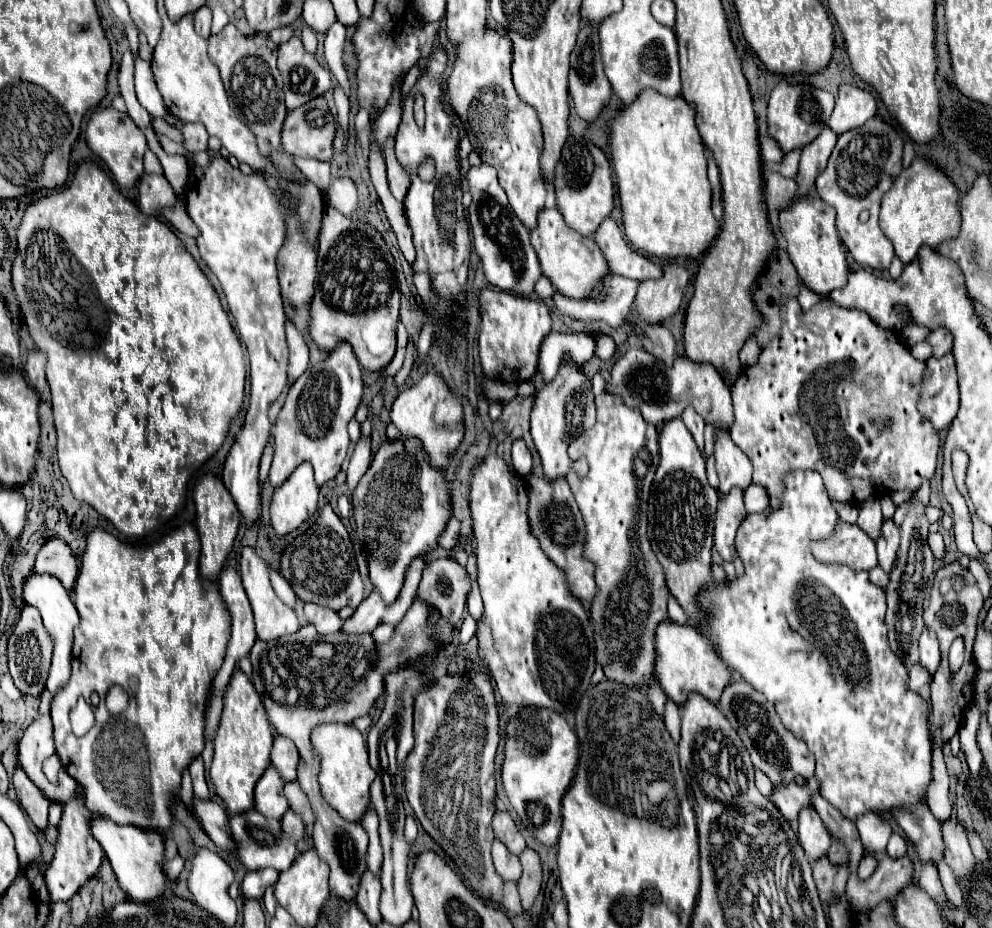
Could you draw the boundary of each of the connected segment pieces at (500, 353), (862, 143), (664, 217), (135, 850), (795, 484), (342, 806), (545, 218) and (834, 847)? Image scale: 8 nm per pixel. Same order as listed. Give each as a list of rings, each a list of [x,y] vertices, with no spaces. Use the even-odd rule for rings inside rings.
[[[482,289],[479,294],[480,328],[478,336],[478,350],[481,354],[481,366],[483,374],[487,378],[503,378],[505,382],[525,382],[537,372],[537,360],[539,360],[539,348],[543,338],[551,332],[551,316],[549,308],[543,300],[529,300],[511,292],[496,292],[490,289]]]
[[[875,116],[861,128],[853,128],[839,136],[827,168],[815,180],[815,190],[819,198],[833,206],[837,212],[835,220],[843,244],[863,268],[887,268],[895,256],[891,242],[879,228],[877,216],[883,194],[891,188],[893,180],[903,170],[901,152],[901,136],[889,124]]]
[[[649,88],[641,92],[641,96],[631,106],[619,110],[617,118],[611,122],[611,164],[617,176],[627,240],[643,254],[655,258],[703,258],[717,238],[719,222],[711,214],[707,158],[693,120],[693,106],[685,104],[681,96],[665,98]]]
[[[93,816],[91,820],[91,832],[97,838],[97,842],[103,846],[111,868],[117,876],[117,884],[121,890],[135,902],[153,902],[157,900],[167,886],[167,880],[163,876],[163,856],[165,856],[165,838],[159,832],[151,830],[141,830],[135,826],[121,828],[113,824],[111,820],[105,820],[101,816]]]
[[[793,470],[789,474],[783,476],[783,498],[781,498],[781,508],[767,512],[767,514],[749,514],[737,532],[735,546],[738,557],[745,566],[745,574],[743,578],[735,578],[733,582],[727,584],[717,584],[713,588],[709,588],[705,594],[699,596],[699,606],[711,614],[709,620],[709,628],[707,628],[707,636],[713,640],[713,644],[717,644],[721,658],[725,660],[725,664],[729,664],[729,668],[733,672],[737,672],[739,676],[743,676],[743,680],[747,680],[755,690],[763,692],[765,698],[769,702],[775,704],[777,712],[781,714],[783,724],[797,736],[803,738],[811,750],[811,754],[815,756],[817,762],[817,778],[821,782],[821,796],[833,804],[845,818],[855,820],[859,814],[865,812],[889,812],[895,806],[911,806],[917,804],[921,800],[927,798],[927,788],[931,784],[931,736],[927,730],[927,710],[929,704],[917,694],[913,692],[905,680],[907,680],[907,670],[901,664],[901,660],[893,654],[893,650],[889,648],[887,642],[887,626],[885,626],[885,592],[883,588],[875,586],[869,580],[869,572],[867,570],[853,570],[847,564],[825,564],[819,562],[809,548],[809,540],[813,538],[827,538],[831,534],[831,530],[835,528],[835,520],[837,520],[837,512],[831,506],[831,500],[827,498],[823,480],[817,472],[805,472],[805,470]]]
[[[327,722],[313,730],[313,746],[321,756],[319,784],[323,798],[349,822],[359,822],[369,808],[369,788],[375,780],[375,770],[369,766],[367,742],[363,734],[349,724]]]
[[[545,208],[539,212],[539,224],[531,230],[531,244],[541,260],[543,274],[553,282],[553,286],[567,298],[591,298],[603,300],[605,288],[603,280],[609,278],[609,264],[601,248],[593,238],[585,238],[573,228],[569,228],[557,208]]]
[[[834,836],[832,837],[832,844],[827,857],[834,865],[843,865],[847,862],[847,850],[845,850],[845,846]]]

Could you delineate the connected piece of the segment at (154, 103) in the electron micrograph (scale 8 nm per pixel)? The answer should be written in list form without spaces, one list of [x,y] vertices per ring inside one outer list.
[[[139,56],[135,58],[135,88],[139,102],[151,112],[151,116],[163,118],[163,114],[167,114],[167,108],[151,74],[151,64],[143,62]]]

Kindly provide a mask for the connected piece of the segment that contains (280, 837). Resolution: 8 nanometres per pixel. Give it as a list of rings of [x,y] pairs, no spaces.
[[[249,810],[243,814],[235,814],[229,818],[231,832],[235,840],[241,840],[241,848],[237,850],[237,858],[245,864],[247,870],[257,870],[257,868],[267,868],[273,866],[275,870],[289,868],[297,856],[297,842],[283,834],[281,830],[281,820],[267,820],[261,812]]]

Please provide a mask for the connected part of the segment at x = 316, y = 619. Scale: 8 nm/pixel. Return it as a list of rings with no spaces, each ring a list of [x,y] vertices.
[[[305,604],[305,618],[315,624],[315,628],[321,634],[333,634],[343,626],[343,620],[339,618],[339,614],[331,608],[319,606],[319,604]]]

